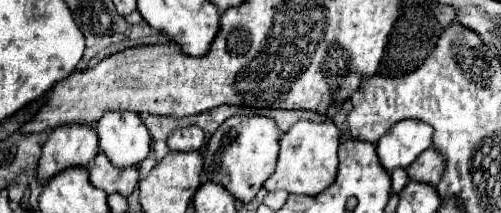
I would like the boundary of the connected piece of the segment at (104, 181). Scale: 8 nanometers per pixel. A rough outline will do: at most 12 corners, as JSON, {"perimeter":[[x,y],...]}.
{"perimeter":[[103,150],[89,166],[91,184],[129,196],[139,166],[115,168]]}

